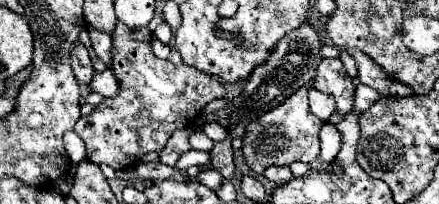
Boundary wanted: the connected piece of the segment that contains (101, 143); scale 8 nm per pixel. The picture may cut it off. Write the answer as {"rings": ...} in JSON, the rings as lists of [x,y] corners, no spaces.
{"rings":[[[122,21],[116,23],[116,29],[112,33],[114,49],[112,49],[112,69],[116,77],[120,79],[120,93],[116,97],[104,99],[88,117],[82,117],[74,131],[84,139],[86,143],[86,159],[96,165],[110,165],[114,169],[128,169],[132,163],[138,163],[146,153],[150,151],[162,151],[168,137],[180,129],[186,127],[204,107],[206,103],[220,99],[226,95],[226,83],[216,79],[214,75],[202,73],[196,67],[188,65],[174,65],[170,61],[162,61],[152,53],[152,31],[148,27],[142,29],[130,29]]]}

